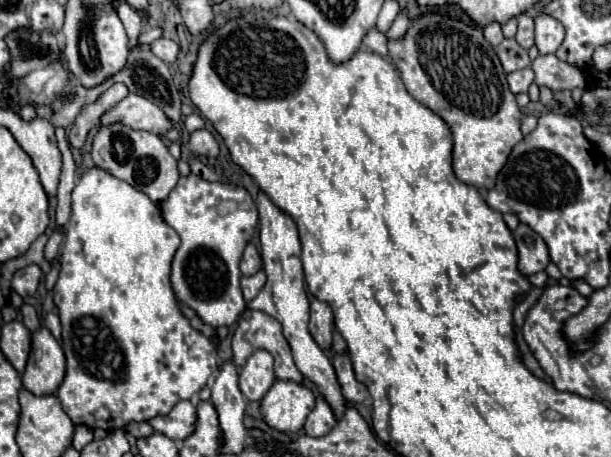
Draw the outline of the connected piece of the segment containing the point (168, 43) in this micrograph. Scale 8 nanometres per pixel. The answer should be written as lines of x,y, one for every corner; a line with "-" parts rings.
158,38
156,42
152,42
152,52
160,58
160,60
164,60
166,64
172,64
174,60
176,60
176,56
178,56
178,44
174,42
174,40
168,40
168,38

